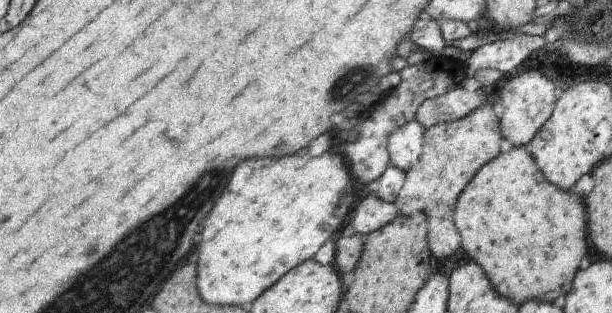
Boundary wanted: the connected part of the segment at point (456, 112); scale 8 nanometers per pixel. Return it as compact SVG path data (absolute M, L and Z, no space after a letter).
M461 87L443 96L424 101L416 119L428 129L440 123L451 123L451 121L463 119L471 115L475 109L483 107L485 103L487 103L487 97L479 90L467 91Z

